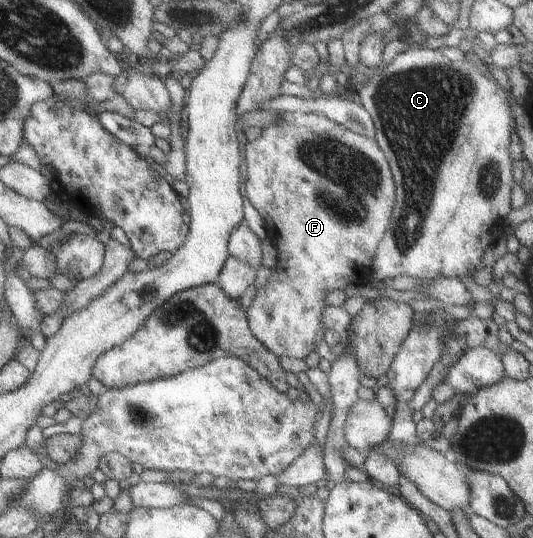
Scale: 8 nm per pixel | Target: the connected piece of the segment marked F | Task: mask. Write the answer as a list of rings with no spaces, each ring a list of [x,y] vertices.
[[[280,112],[279,116],[275,118],[275,122],[267,124],[261,128],[260,135],[250,141],[246,141],[241,148],[241,186],[247,202],[257,210],[263,222],[271,226],[269,230],[275,232],[276,236],[273,238],[273,244],[277,248],[277,258],[275,266],[271,267],[271,274],[265,280],[265,284],[255,292],[254,298],[249,304],[246,311],[247,326],[251,334],[276,357],[287,356],[287,358],[297,358],[301,360],[311,352],[313,344],[325,335],[325,331],[321,328],[321,310],[325,304],[325,294],[333,290],[344,290],[347,286],[356,285],[357,274],[359,270],[369,266],[369,260],[375,252],[377,242],[381,240],[381,236],[387,230],[389,224],[389,216],[393,212],[393,205],[395,203],[395,186],[389,166],[385,155],[377,146],[375,139],[367,138],[359,133],[351,132],[343,128],[340,124],[325,118],[315,113],[297,113],[297,112]]]

